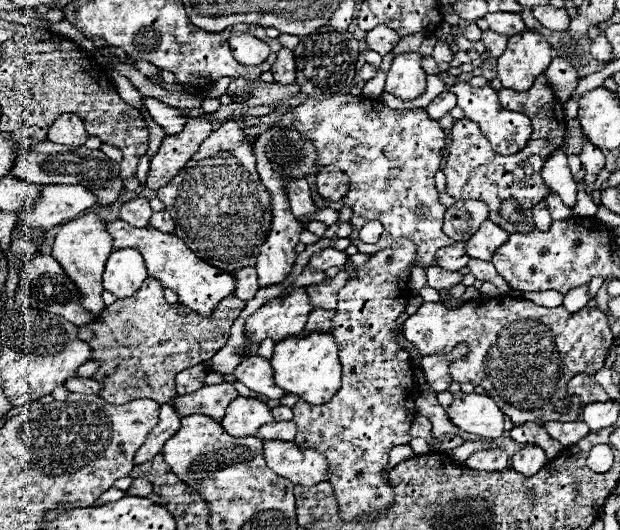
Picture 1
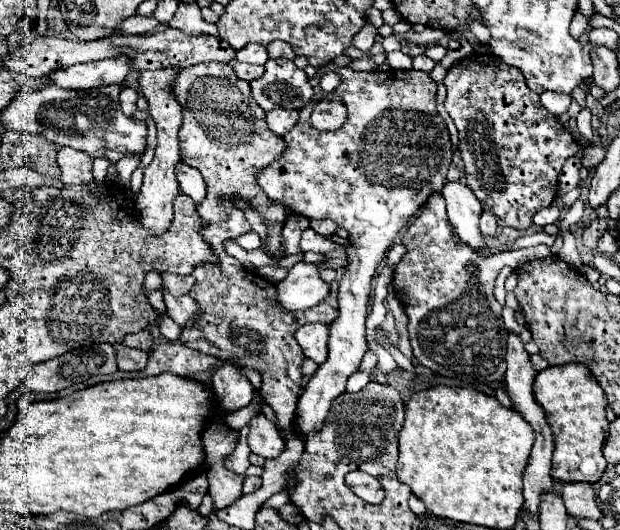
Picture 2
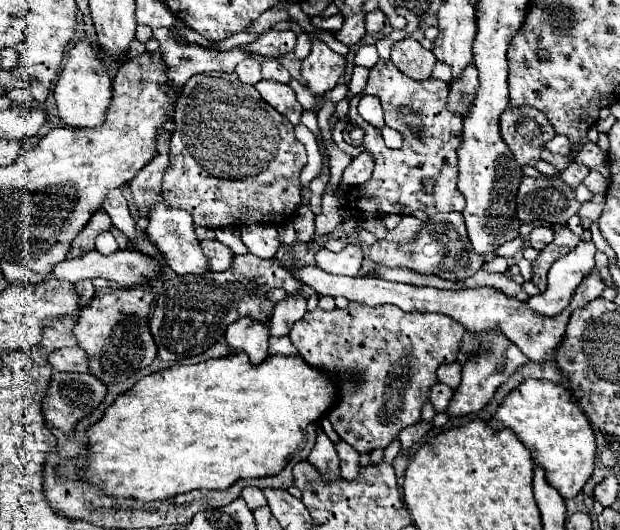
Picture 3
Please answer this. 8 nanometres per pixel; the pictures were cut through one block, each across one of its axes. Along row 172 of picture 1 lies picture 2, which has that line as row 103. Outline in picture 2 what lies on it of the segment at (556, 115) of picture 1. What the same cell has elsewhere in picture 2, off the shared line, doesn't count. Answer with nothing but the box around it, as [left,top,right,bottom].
[444,54,580,230]

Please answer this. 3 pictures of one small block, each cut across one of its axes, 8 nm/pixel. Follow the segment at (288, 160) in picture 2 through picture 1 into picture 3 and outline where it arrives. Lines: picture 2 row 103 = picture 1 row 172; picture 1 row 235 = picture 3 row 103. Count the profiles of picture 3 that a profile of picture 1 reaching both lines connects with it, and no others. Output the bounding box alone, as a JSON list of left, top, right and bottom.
[346,62,464,220]

